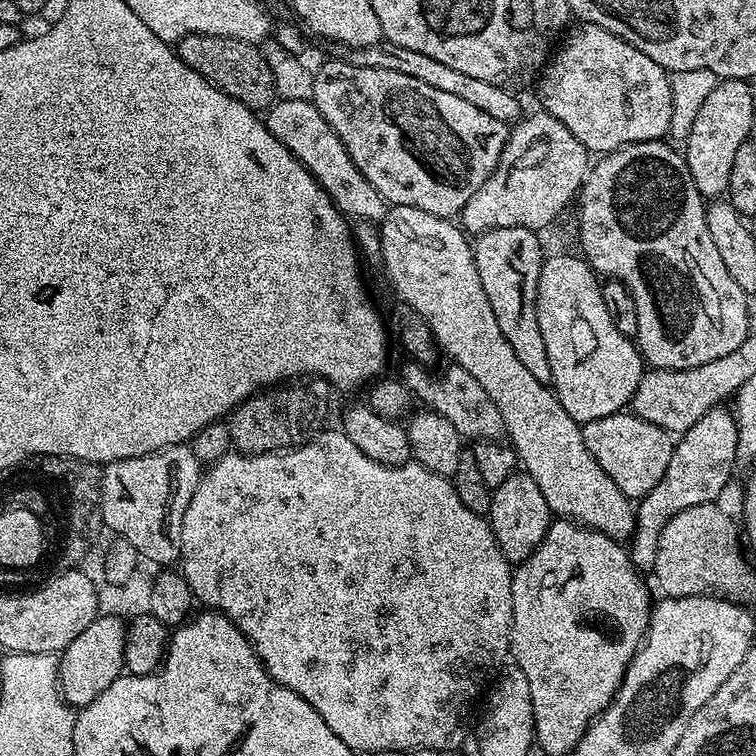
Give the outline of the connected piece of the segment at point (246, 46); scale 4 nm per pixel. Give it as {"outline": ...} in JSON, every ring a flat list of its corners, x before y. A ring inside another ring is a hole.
{"outline":[[190,34,178,41,174,51,177,56,182,58,182,62,186,62,186,66,190,66,190,70,202,74,202,78,206,78,216,89,230,94,230,98,242,102,247,108,264,110,277,99,274,74,271,73,271,68,267,64,267,58,264,56,263,51,255,44,242,42,238,38,211,36,210,34]]}

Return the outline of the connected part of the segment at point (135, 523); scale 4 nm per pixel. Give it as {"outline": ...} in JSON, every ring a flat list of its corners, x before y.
{"outline":[[171,444,158,452,103,465,100,480,103,527,130,542,145,561,172,566,180,559,182,518,202,475,202,466,188,444]]}

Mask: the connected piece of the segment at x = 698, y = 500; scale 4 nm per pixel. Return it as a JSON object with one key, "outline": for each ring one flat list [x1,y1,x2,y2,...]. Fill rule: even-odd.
{"outline":[[724,406,709,409,702,418,675,441,670,462,666,465,666,474,662,482,650,490,635,505,636,528,632,531,627,545,630,562,641,574,648,574,656,567,658,542,662,530,674,514,690,510,690,506,702,506,719,501,724,487,732,480,732,467,737,467,736,451,738,450,738,426,735,415]]}

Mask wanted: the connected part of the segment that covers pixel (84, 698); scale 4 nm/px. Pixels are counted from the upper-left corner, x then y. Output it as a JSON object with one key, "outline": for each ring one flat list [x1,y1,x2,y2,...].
{"outline":[[97,615,95,620,59,653,60,694,73,709,85,708,110,682,114,682,125,671,124,633,126,624,119,616]]}

